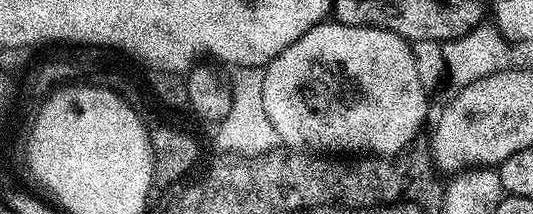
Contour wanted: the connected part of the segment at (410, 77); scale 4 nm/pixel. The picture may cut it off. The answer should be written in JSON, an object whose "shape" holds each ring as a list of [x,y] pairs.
{"shape":[[[335,22],[316,24],[298,42],[286,46],[282,54],[278,54],[264,68],[264,81],[262,82],[262,102],[266,106],[266,114],[280,135],[280,144],[288,150],[307,150],[312,154],[340,154],[336,152],[356,152],[352,154],[371,154],[376,158],[391,158],[407,149],[408,144],[420,132],[424,119],[428,116],[429,93],[424,90],[418,80],[417,67],[412,53],[412,44],[403,40],[398,34],[378,30],[377,28],[359,28],[346,26]]]}

